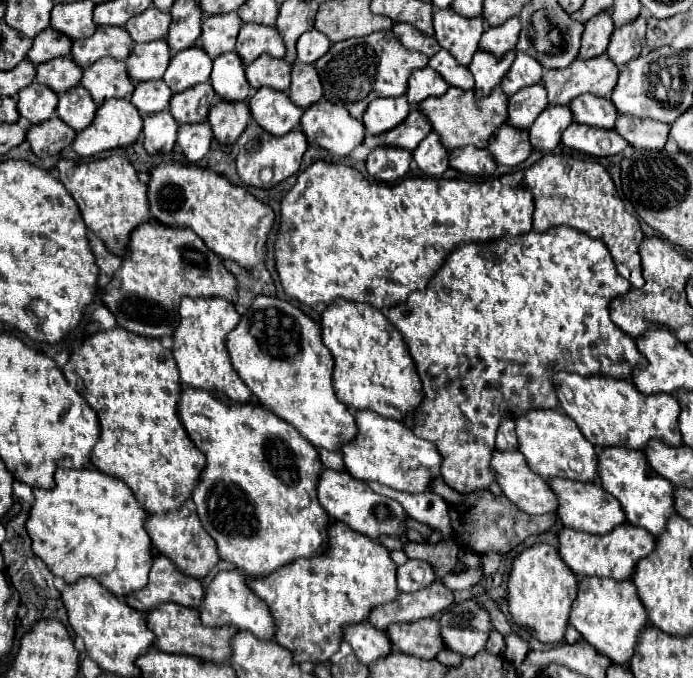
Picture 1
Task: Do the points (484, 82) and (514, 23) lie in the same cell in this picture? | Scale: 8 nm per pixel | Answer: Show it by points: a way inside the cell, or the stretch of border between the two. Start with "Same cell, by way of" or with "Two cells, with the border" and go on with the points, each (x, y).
Two cells, with the border (479, 50), (484, 51), (485, 53), (491, 53), (492, 56), (498, 58), (503, 58), (504, 56), (506, 56), (507, 53), (516, 50)

